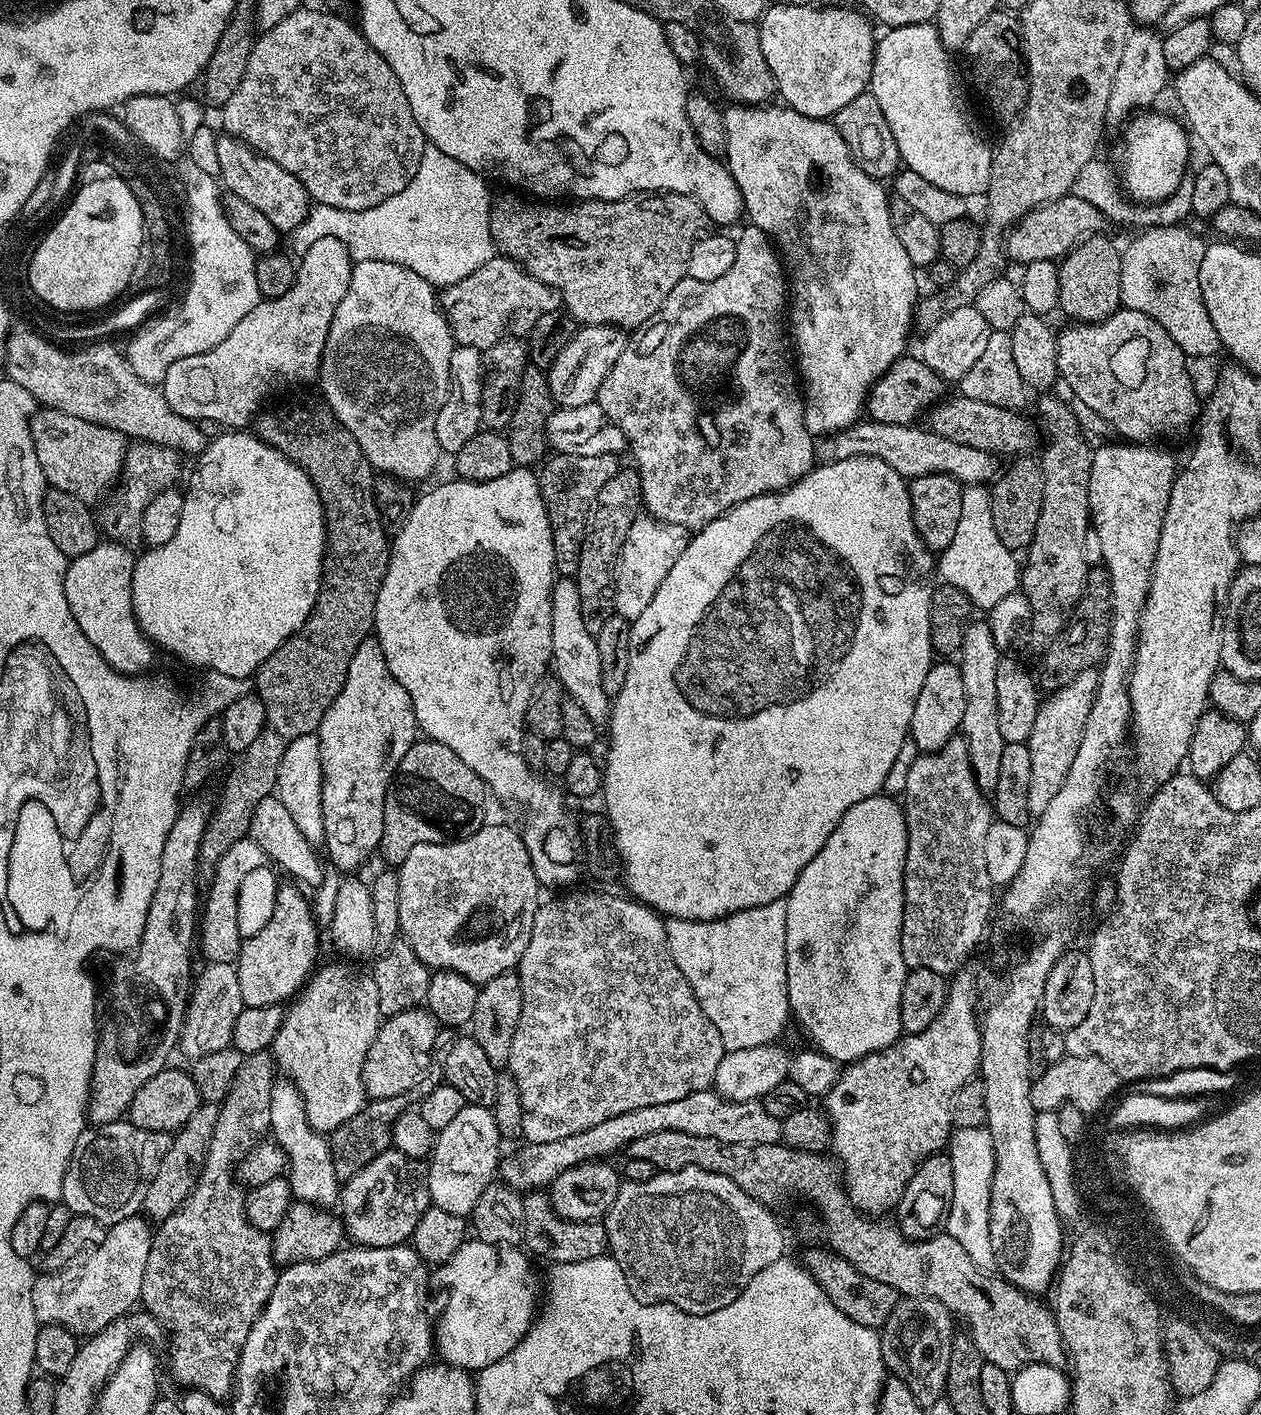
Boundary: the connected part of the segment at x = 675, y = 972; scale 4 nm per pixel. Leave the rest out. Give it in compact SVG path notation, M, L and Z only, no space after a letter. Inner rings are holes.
M571 892L553 895L556 896L553 900L545 899L540 907L536 909L532 919L530 942L526 946L526 950L522 954L518 965L518 975L522 982L522 1014L518 1018L518 1030L514 1030L514 1046L510 1046L510 1058L506 1068L512 1074L521 1095L521 1106L524 1111L522 1114L523 1139L529 1144L558 1142L558 1138L570 1138L570 1134L581 1132L582 1130L590 1130L590 1126L598 1126L598 1122L606 1122L606 1118L614 1118L618 1114L626 1114L626 1110L642 1110L642 1106L662 1106L662 1102L678 1102L678 1098L686 1098L686 1094L691 1092L703 1092L711 1089L716 1079L718 1062L722 1062L726 1051L722 1042L722 1034L718 1034L718 1026L714 1026L714 1022L710 1022L710 1018L706 1018L706 1014L702 1014L702 1006L698 1006L698 998L694 998L694 990L690 990L690 982L686 982L686 978L682 978L682 970L678 970L678 966L670 954L668 935L664 929L665 921L660 913L652 911L645 904L641 904L639 900L633 900L627 895L624 895L624 897L611 896L608 892Z

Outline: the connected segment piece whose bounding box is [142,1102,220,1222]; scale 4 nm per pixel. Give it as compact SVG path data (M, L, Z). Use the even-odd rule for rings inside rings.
M201 1103L200 1109L172 1136L172 1148L166 1150L166 1158L162 1158L162 1166L158 1166L158 1174L154 1174L154 1182L150 1182L150 1190L144 1199L142 1209L145 1217L159 1222L170 1218L184 1204L184 1200L192 1192L198 1182L202 1166L208 1157L210 1142L214 1138L214 1126L218 1126L219 1104Z

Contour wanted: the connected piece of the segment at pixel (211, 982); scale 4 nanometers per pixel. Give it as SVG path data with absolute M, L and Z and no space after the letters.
M205 963L204 969L199 969L195 975L194 983L190 989L188 1009L184 1011L184 1025L180 1027L178 1041L179 1051L188 1055L189 1061L206 1058L206 1054L218 1054L218 1050L229 1047L234 1034L234 1022L238 1022L238 1014L245 1008L242 1002L242 989L238 987L238 974L235 964L210 964Z

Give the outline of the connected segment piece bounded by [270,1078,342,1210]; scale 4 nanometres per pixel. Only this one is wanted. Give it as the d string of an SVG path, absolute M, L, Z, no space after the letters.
M287 1078L277 1079L270 1090L270 1136L278 1146L282 1146L288 1159L286 1179L292 1187L293 1197L320 1208L335 1209L340 1202L342 1182L335 1176L335 1160L329 1137L310 1126L302 1094L298 1094L295 1084Z

